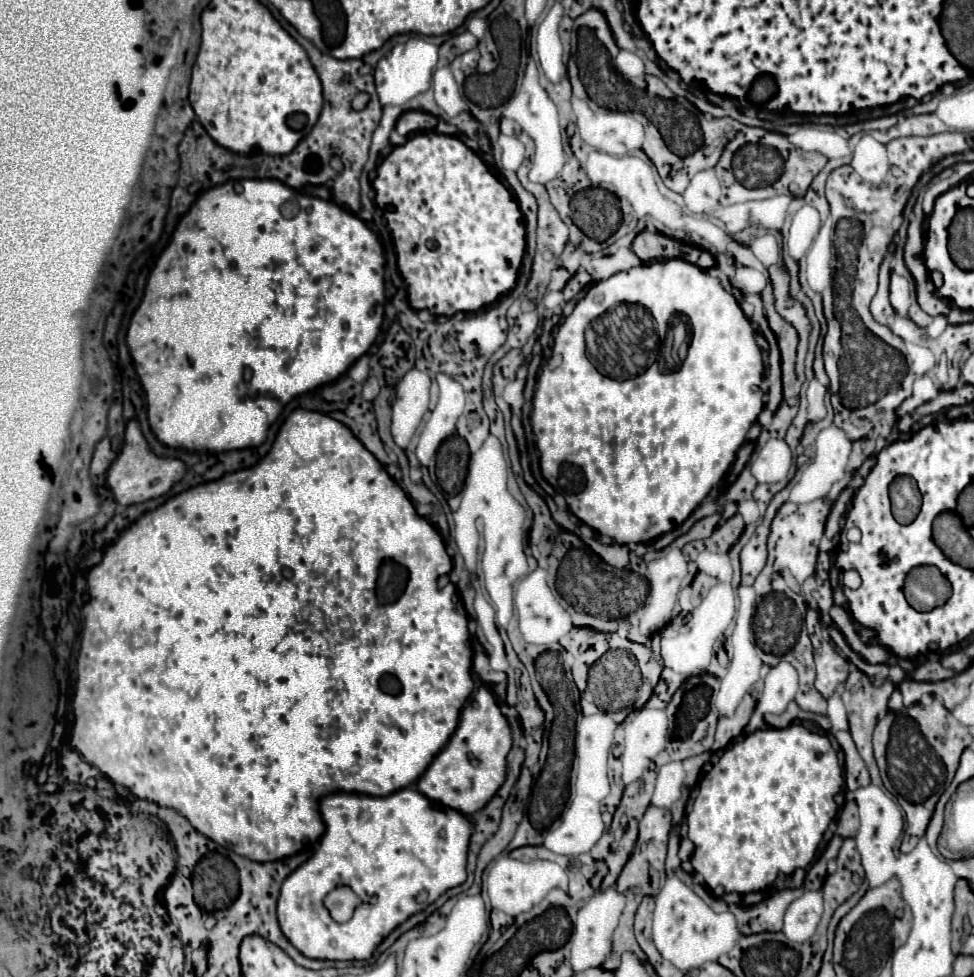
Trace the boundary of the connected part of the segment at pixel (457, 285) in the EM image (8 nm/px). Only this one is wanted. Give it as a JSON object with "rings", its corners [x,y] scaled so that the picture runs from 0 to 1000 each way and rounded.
{"rings":[[[436,135],[436,137],[422,139],[414,149],[408,149],[391,166],[391,170],[387,172],[387,182],[383,186],[383,192],[387,197],[385,209],[393,215],[393,221],[403,237],[403,248],[406,248],[406,256],[408,256],[408,272],[420,293],[420,311],[426,317],[440,317],[443,321],[449,321],[449,323],[465,323],[467,319],[486,319],[486,317],[492,317],[494,313],[508,309],[514,301],[521,301],[529,293],[535,264],[539,258],[539,223],[537,223],[529,203],[523,199],[523,194],[502,176],[498,166],[484,151],[479,151],[473,143],[469,143],[465,139],[449,137],[449,135]]]}

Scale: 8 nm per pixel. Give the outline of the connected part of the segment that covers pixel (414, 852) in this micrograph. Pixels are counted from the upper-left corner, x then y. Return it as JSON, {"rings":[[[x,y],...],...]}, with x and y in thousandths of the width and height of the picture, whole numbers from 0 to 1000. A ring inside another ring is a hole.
{"rings":[[[416,807],[403,811],[399,815],[383,817],[371,813],[337,813],[330,818],[330,835],[334,841],[334,854],[328,862],[328,868],[321,876],[328,876],[328,915],[323,915],[323,899],[315,895],[315,884],[309,884],[289,907],[289,915],[284,921],[284,940],[289,954],[299,962],[299,966],[315,981],[325,983],[377,983],[381,981],[387,966],[412,944],[416,944],[422,936],[436,931],[443,923],[447,923],[457,911],[471,907],[477,903],[479,893],[479,864],[484,856],[482,839],[463,827],[451,825],[430,813],[424,807]],[[356,905],[371,919],[373,915],[385,915],[381,921],[371,921],[364,929],[364,936],[358,944],[346,946],[340,942],[336,931],[332,929],[332,919],[342,909]],[[428,917],[436,917],[436,921],[428,923]]]}

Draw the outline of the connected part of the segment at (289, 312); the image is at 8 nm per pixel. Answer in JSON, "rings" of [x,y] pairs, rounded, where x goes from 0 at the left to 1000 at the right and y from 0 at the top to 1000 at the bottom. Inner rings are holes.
{"rings":[[[235,184],[227,190],[213,194],[186,223],[178,242],[167,260],[163,262],[159,274],[155,276],[147,307],[139,317],[130,338],[130,354],[139,371],[145,395],[151,403],[153,436],[159,448],[174,459],[186,459],[196,463],[235,463],[264,459],[272,450],[276,436],[295,416],[295,411],[299,411],[303,405],[315,403],[328,395],[342,393],[344,389],[348,389],[358,379],[358,375],[381,356],[389,344],[394,328],[395,310],[393,254],[387,242],[375,231],[371,223],[367,223],[362,217],[356,217],[344,207],[305,199],[305,194],[293,190],[286,184]],[[184,364],[188,364],[188,368],[196,368],[196,379],[169,377],[184,375]]]}

